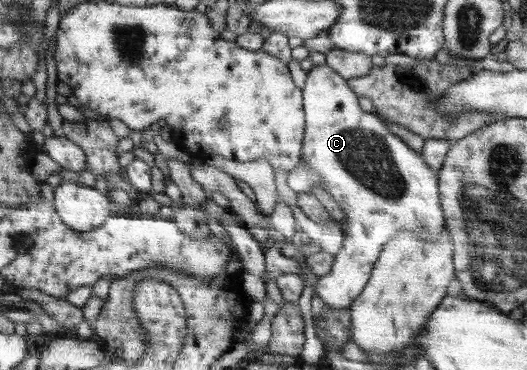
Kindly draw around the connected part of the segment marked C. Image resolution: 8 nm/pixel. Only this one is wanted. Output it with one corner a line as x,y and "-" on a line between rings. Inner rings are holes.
314,64
312,69
307,72
307,78
303,91
304,106
306,107
306,136
304,137
302,157
300,161
304,161
311,168
311,171
314,171
317,174
321,188
330,192
330,194
334,197
334,200
336,200
336,202
340,205
340,208
346,212
346,221
342,222
341,227
344,234
342,249
340,250
340,253
335,256
335,262
332,266
331,273
318,278
316,293
318,293
318,296
320,296
322,301
326,304
326,309
332,307
344,309
350,307
355,301
355,298
358,297
360,293
363,293
363,290
367,287
367,283
371,279
371,274
379,261
385,246
390,243
392,239
397,237
399,233
409,230
410,232
413,232
413,234
419,234
420,240
426,239
428,240
428,243
430,243
430,241
438,241
438,239
440,239
440,235
443,233
447,219
443,211
443,205
439,199
438,173
427,165
420,152
406,146
406,144
402,142
401,138
392,134
385,125
386,121
384,121
380,115
376,116
374,111
366,112
360,108
360,96
351,89
351,85
347,82
347,79
345,79
343,75
340,75
337,71
332,70
332,67
329,67
328,65

